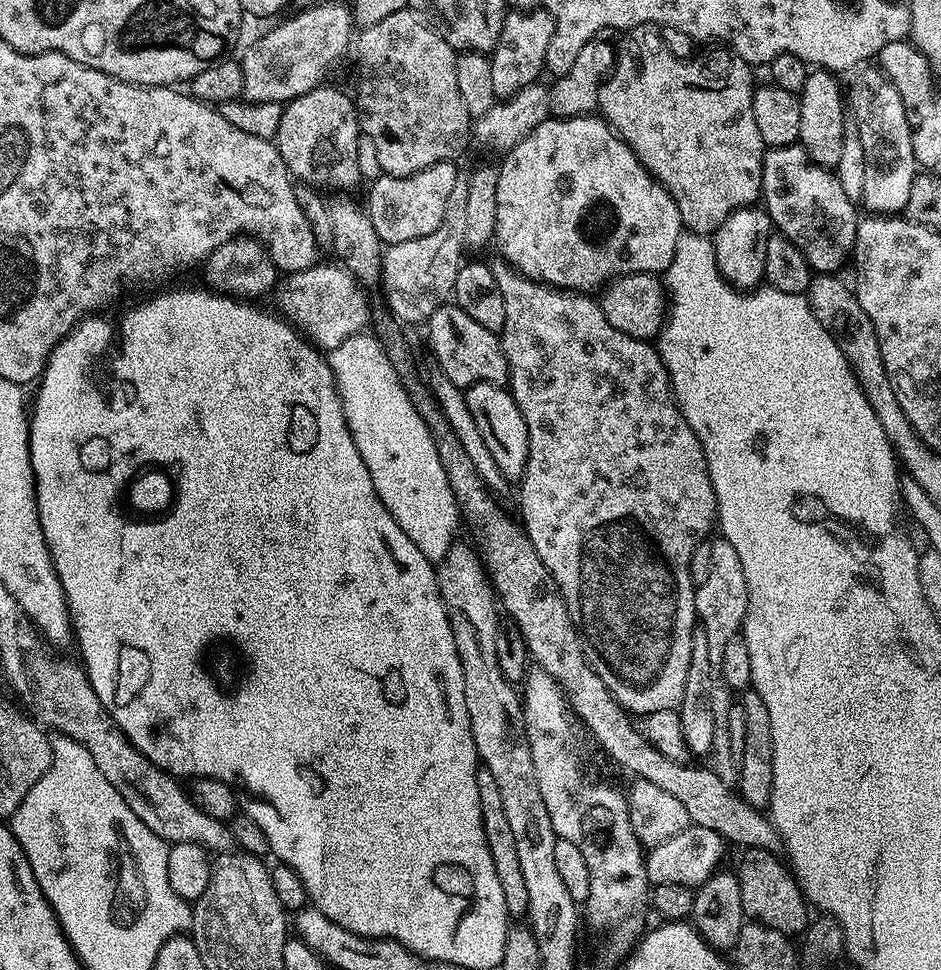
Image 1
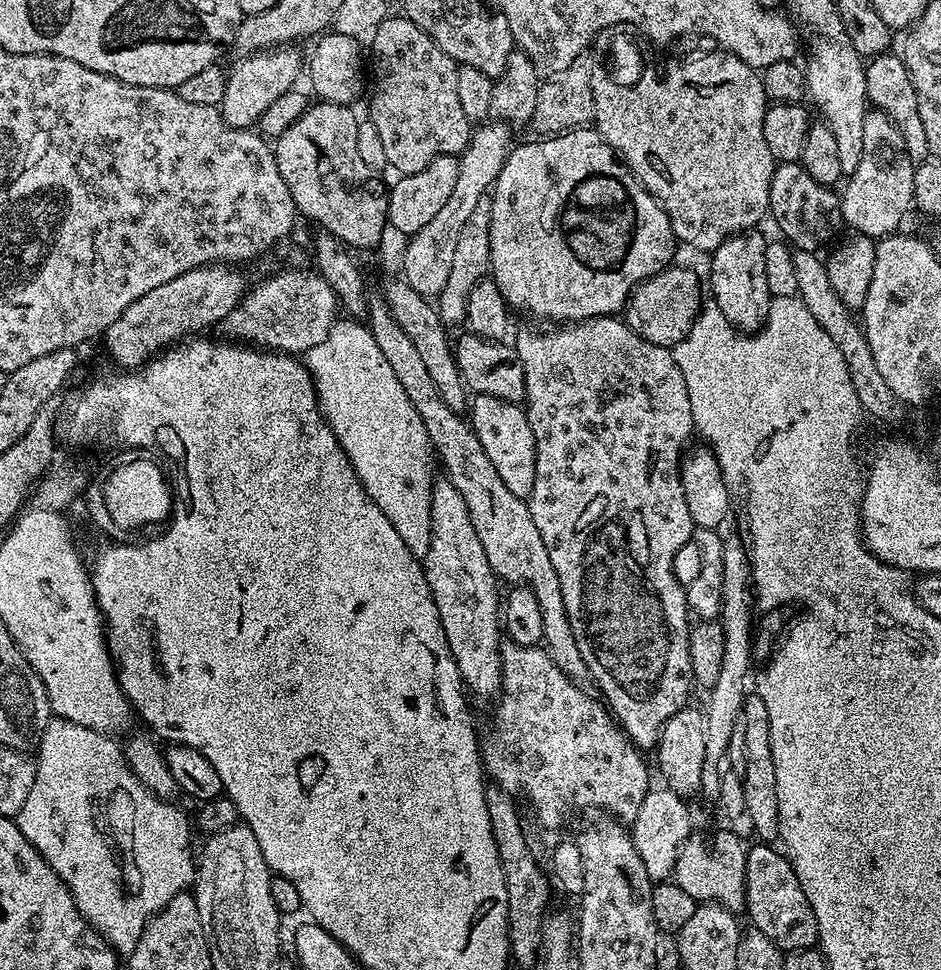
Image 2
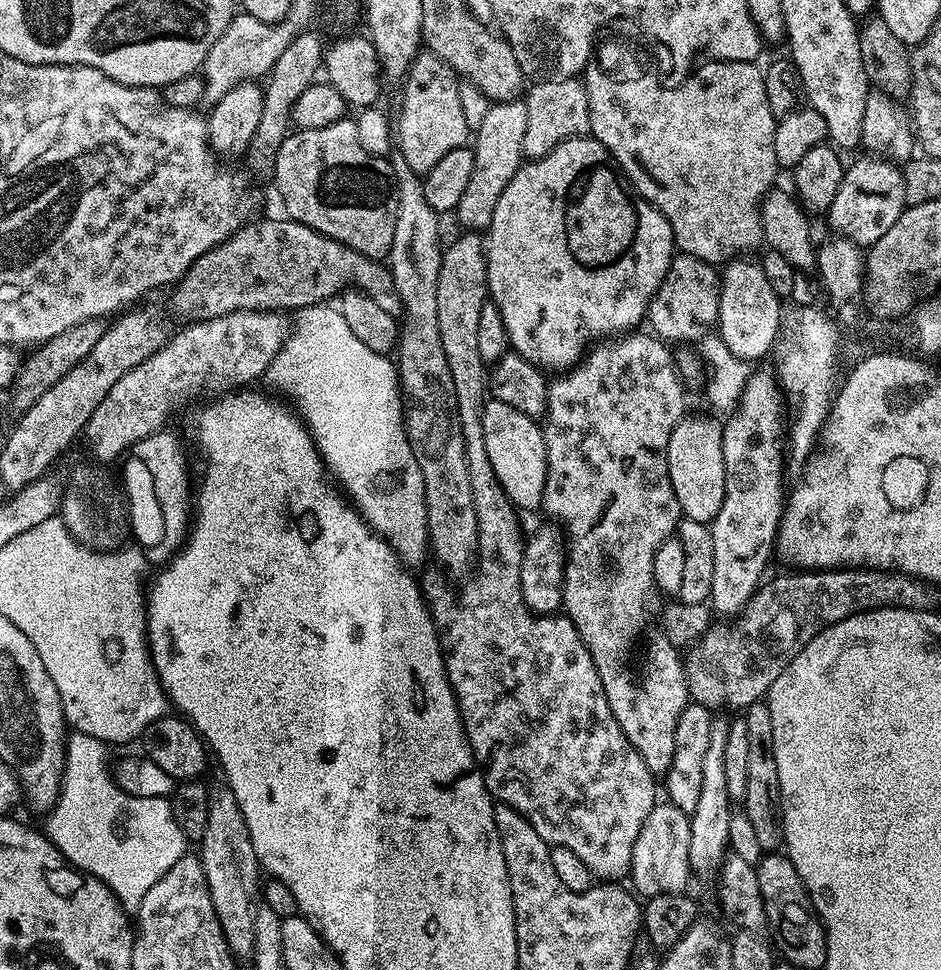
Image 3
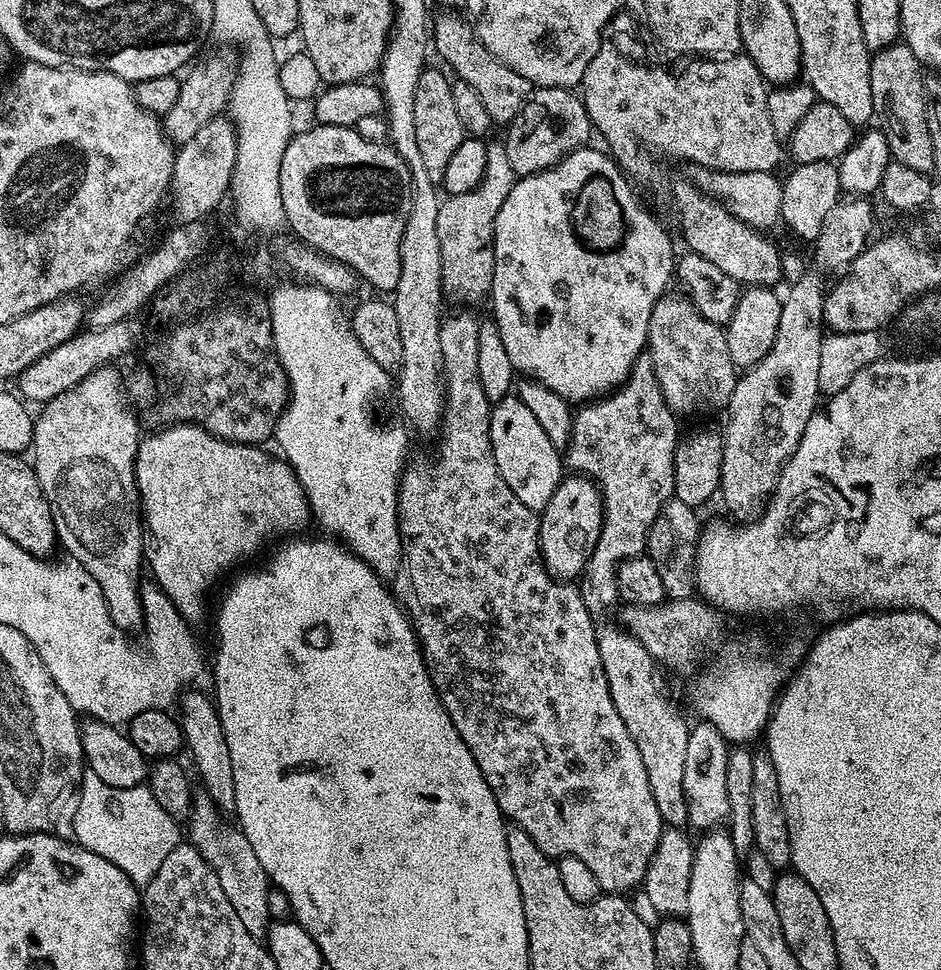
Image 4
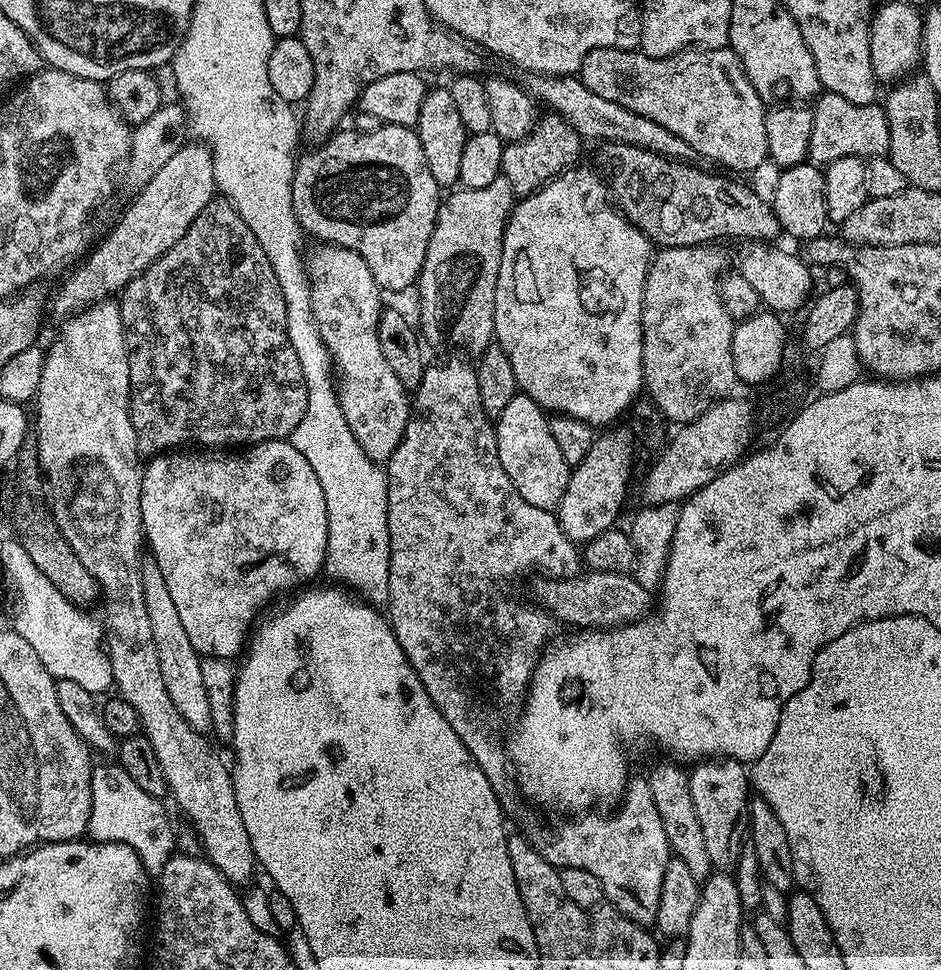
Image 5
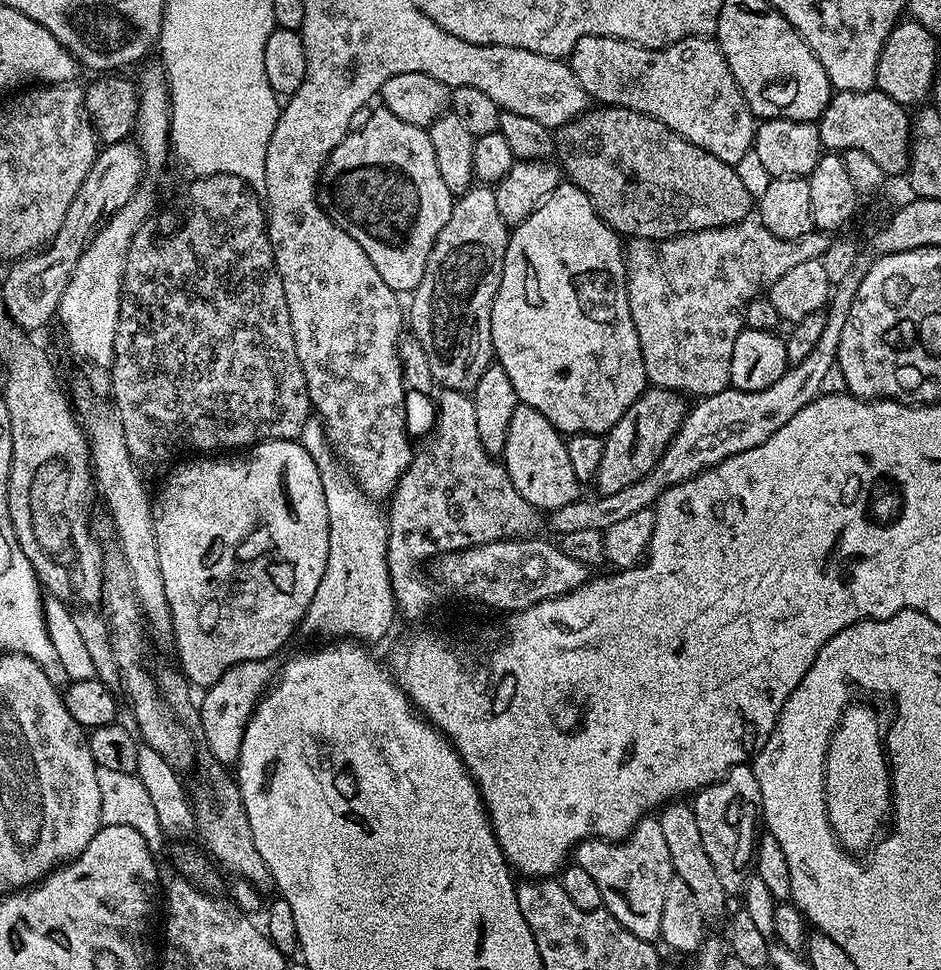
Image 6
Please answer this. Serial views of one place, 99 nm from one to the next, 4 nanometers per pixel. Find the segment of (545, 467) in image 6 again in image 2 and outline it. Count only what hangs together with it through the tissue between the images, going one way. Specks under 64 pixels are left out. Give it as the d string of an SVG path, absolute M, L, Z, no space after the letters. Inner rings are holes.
M473 395L470 400L470 423L474 434L478 434L478 442L482 442L482 450L486 450L486 458L490 458L494 470L498 470L498 478L502 478L506 490L527 498L530 490L534 490L536 461L536 435L534 430L530 430L527 411L519 404L502 402L502 398Z

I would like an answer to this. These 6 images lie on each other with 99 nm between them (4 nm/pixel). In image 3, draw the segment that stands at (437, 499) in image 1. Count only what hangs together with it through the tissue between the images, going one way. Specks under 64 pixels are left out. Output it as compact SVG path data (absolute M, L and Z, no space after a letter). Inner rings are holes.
M327 303L311 304L309 308L299 309L295 316L282 350L278 350L274 362L270 362L266 380L289 396L287 399L312 433L325 468L338 481L362 519L395 550L405 565L420 563L430 552L426 494L422 470L418 470L414 450L404 429L406 409L397 365L393 361L391 364L385 353L370 350L370 346L350 334L350 326L346 326L346 318L342 318L339 307Z

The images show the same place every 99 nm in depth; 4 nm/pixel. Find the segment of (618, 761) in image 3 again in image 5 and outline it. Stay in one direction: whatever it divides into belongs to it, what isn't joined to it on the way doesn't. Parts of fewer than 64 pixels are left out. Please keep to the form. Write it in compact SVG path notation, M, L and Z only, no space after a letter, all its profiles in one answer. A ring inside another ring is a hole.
M452 356L449 360L444 360L441 364L429 363L422 374L422 382L414 389L414 412L415 415L409 419L406 430L402 434L402 442L394 450L394 454L386 461L386 475L388 477L388 529L390 530L390 578L388 579L388 602L386 605L386 619L392 625L394 638L398 638L398 646L406 654L410 666L418 674L422 686L426 686L426 694L438 706L442 718L454 726L454 734L462 738L466 750L474 758L474 762L486 774L494 794L498 798L500 807L505 810L516 808L522 804L522 797L518 791L518 785L513 769L510 767L510 757L506 751L505 741L502 739L502 732L495 728L490 721L484 717L484 708L476 700L496 700L500 704L519 705L523 701L528 684L532 680L532 672L536 668L536 662L540 659L549 643L548 635L552 632L554 620L543 607L536 606L531 608L528 604L523 604L520 600L515 600L512 596L504 593L504 584L507 580L512 580L515 576L524 576L527 572L532 572L535 568L541 568L544 574L560 574L567 562L568 556L564 552L573 551L572 541L566 538L560 523L556 521L555 511L547 512L538 506L530 506L518 490L514 490L514 482L510 482L510 477L506 475L506 470L502 470L502 461L498 458L498 442L496 441L496 426L493 417L486 414L482 406L482 397L478 395L478 378L476 377L475 367L471 363L467 364L464 360ZM629 779L618 807L612 811L616 810L609 816L603 816L600 810L573 815L565 819L568 820L565 824L557 826L553 836L548 828L536 828L530 832L530 839L546 862L558 869L577 867L594 874L602 886L605 901L611 907L617 908L635 924L652 926L658 914L662 878L666 876L666 866L673 855L647 779Z

